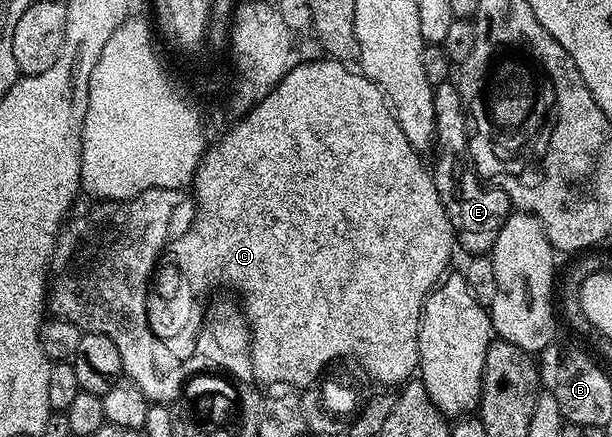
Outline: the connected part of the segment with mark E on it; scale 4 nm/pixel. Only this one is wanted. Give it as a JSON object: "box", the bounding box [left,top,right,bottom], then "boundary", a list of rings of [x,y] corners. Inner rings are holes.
{"box":[432,82,512,254],"boundary":[[[454,82],[434,85],[434,143],[433,155],[438,155],[438,161],[432,164],[432,175],[436,190],[442,195],[442,204],[450,216],[450,225],[454,228],[457,243],[466,254],[486,254],[496,242],[496,234],[500,234],[500,226],[508,219],[512,211],[512,197],[502,188],[487,186],[477,172],[468,163],[468,113],[462,103],[462,93]]]}

